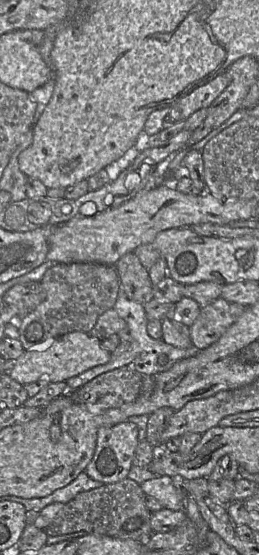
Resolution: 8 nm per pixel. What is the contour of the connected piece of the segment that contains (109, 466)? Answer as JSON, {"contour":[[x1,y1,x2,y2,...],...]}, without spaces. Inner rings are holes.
{"contour":[[132,422,100,427,95,452,85,473,103,484,127,478,138,443,138,428]]}

